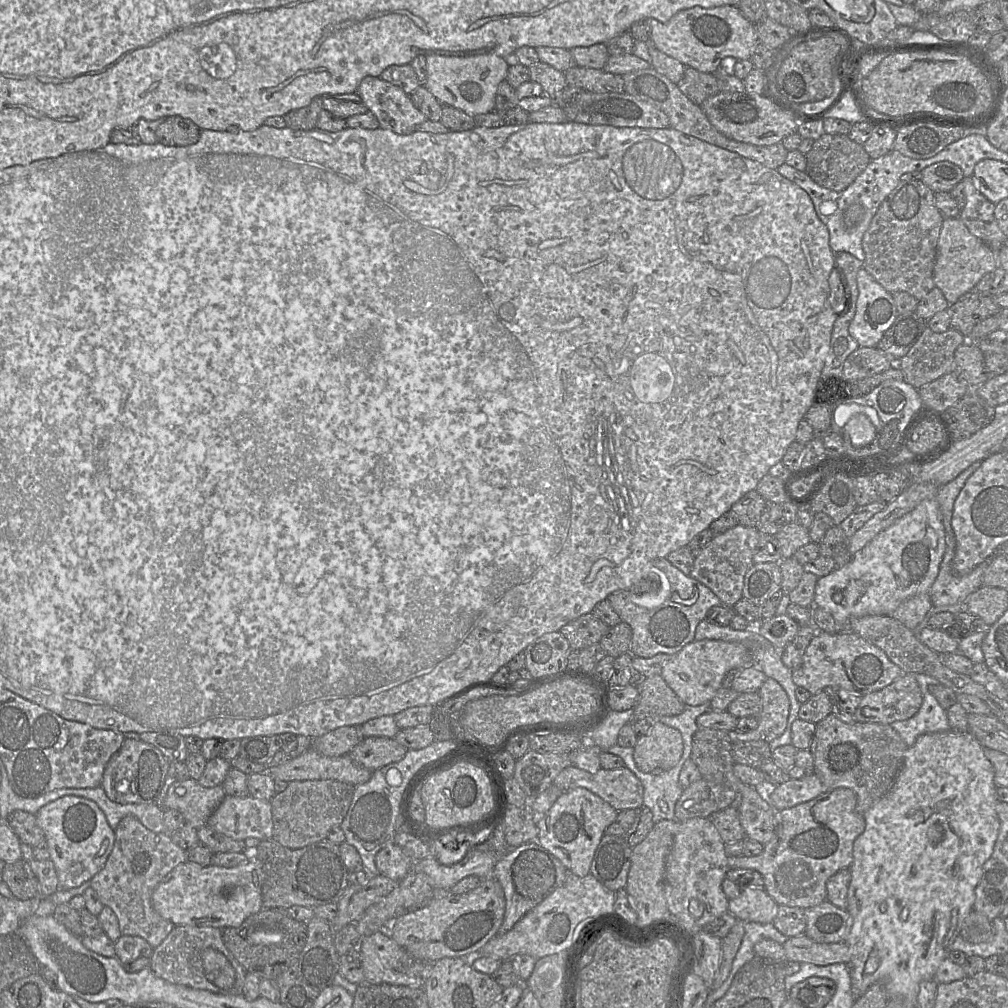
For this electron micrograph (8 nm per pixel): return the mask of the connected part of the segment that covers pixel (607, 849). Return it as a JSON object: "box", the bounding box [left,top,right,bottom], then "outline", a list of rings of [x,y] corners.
{"box":[590,834,632,891],"outline":[[[604,834],[595,851],[590,874],[612,891],[625,888],[632,848],[624,836]]]}

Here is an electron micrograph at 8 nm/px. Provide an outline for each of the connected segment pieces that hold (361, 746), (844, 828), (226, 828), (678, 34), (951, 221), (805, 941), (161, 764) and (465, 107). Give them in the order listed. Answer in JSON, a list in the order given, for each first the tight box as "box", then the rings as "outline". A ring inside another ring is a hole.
[{"box":[349,737,407,771],"outline":[[[367,737],[350,751],[349,756],[357,764],[376,771],[402,760],[407,751],[394,738]]]},{"box":[728,788,865,909],"outline":[[[836,788],[831,791],[825,791],[816,798],[800,803],[791,808],[779,810],[775,812],[775,825],[774,833],[771,840],[764,845],[764,850],[762,853],[756,856],[737,856],[728,857],[728,864],[730,868],[748,868],[754,869],[761,873],[764,878],[764,889],[766,892],[774,899],[778,905],[786,905],[790,907],[799,907],[802,909],[817,906],[827,900],[827,880],[834,875],[837,871],[849,868],[853,862],[853,843],[855,839],[864,831],[865,829],[865,818],[864,815],[859,814],[856,811],[857,798],[855,792],[850,788]]]},{"box":[206,795,272,840],"outline":[[[250,795],[225,796],[207,820],[206,826],[234,840],[272,840],[271,802]]]},{"box":[647,5,760,74],"outline":[[[736,5],[695,6],[678,11],[666,23],[654,18],[647,20],[650,25],[649,40],[658,50],[703,73],[714,74],[725,57],[749,60],[755,46],[760,43],[755,24],[746,19]]]},{"box":[933,217,998,305],"outline":[[[958,217],[944,218],[937,243],[933,280],[950,305],[973,289],[985,274],[994,271],[998,266],[997,252],[971,234]]]},{"box":[782,933,851,966],"outline":[[[805,933],[790,937],[782,946],[786,961],[826,966],[834,963],[848,964],[851,959],[847,943],[818,943]]]},{"box":[100,739,170,804],"outline":[[[124,739],[120,749],[109,759],[100,786],[111,801],[119,804],[156,804],[169,766],[170,763],[155,746],[141,740]]]},{"box":[423,54,509,116],"outline":[[[423,54],[427,61],[425,87],[442,105],[450,105],[471,116],[495,110],[499,84],[505,80],[509,65],[496,54],[444,55]]]}]

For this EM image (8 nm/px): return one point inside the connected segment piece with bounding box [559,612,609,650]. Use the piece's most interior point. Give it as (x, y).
(586, 630)

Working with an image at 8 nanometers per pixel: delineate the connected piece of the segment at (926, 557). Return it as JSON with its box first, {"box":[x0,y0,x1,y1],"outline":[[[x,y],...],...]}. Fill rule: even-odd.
{"box":[814,498,945,632],"outline":[[[926,498],[878,533],[847,564],[818,578],[814,606],[832,614],[838,632],[847,630],[850,619],[855,617],[891,616],[906,599],[929,592],[945,550],[945,530],[938,502],[935,498]]]}

